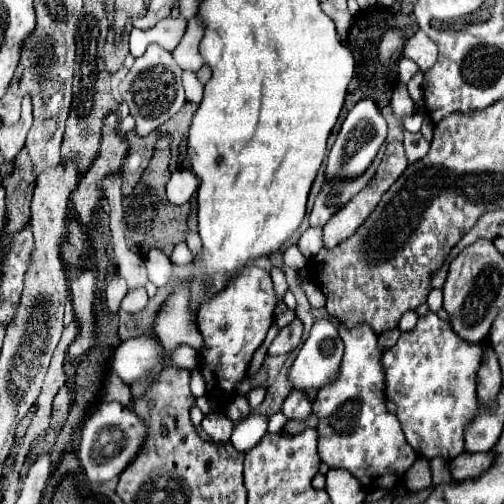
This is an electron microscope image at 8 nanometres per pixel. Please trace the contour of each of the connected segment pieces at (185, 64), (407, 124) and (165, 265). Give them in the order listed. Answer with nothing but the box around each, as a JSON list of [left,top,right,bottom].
[[172,17,204,71],[402,111,424,133],[144,249,172,287]]

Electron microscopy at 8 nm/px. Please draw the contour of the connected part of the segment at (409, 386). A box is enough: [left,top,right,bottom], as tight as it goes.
[382,313,484,459]

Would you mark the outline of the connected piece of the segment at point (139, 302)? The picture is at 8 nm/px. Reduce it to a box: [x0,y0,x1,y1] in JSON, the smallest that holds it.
[122,287,149,313]

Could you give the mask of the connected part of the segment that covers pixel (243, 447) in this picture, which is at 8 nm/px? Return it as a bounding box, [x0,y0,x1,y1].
[230,413,268,453]

